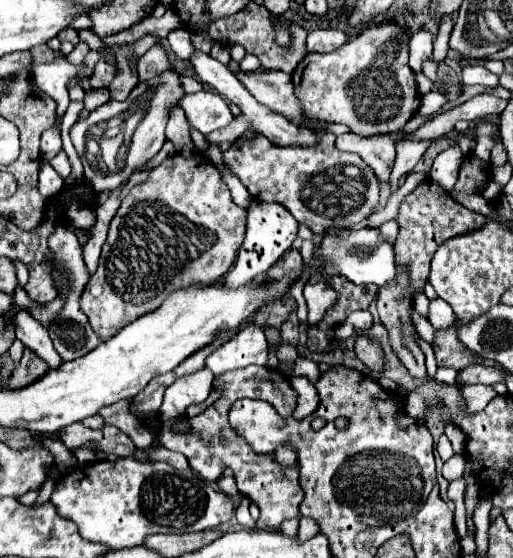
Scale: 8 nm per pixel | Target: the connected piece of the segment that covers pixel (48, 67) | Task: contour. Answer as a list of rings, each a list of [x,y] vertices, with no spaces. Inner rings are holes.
[[[57,37],[50,39],[47,45],[54,50],[56,57],[50,63],[34,65],[32,75],[36,85],[56,101],[56,123],[60,123],[70,105],[68,81],[82,73],[82,65],[70,65],[66,61],[66,57],[60,51],[60,41]]]

